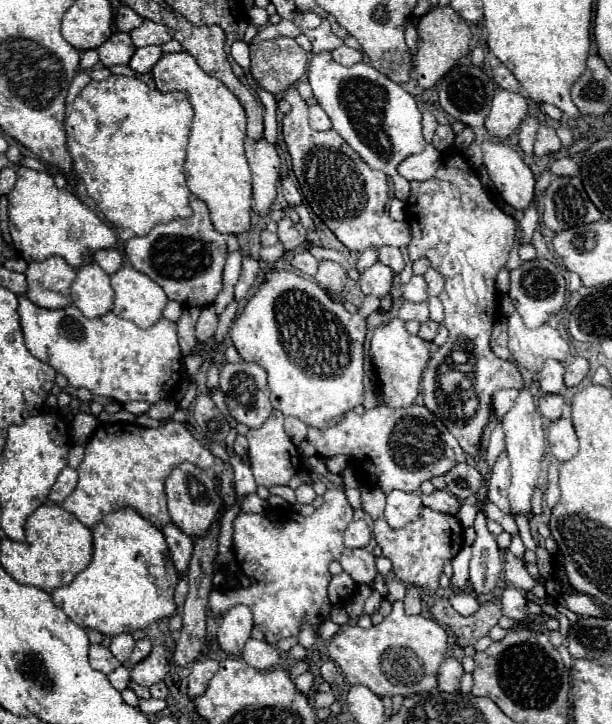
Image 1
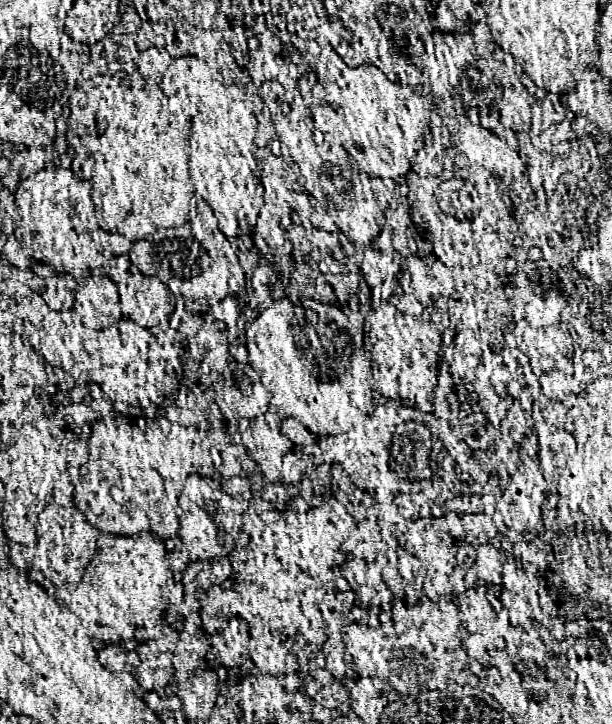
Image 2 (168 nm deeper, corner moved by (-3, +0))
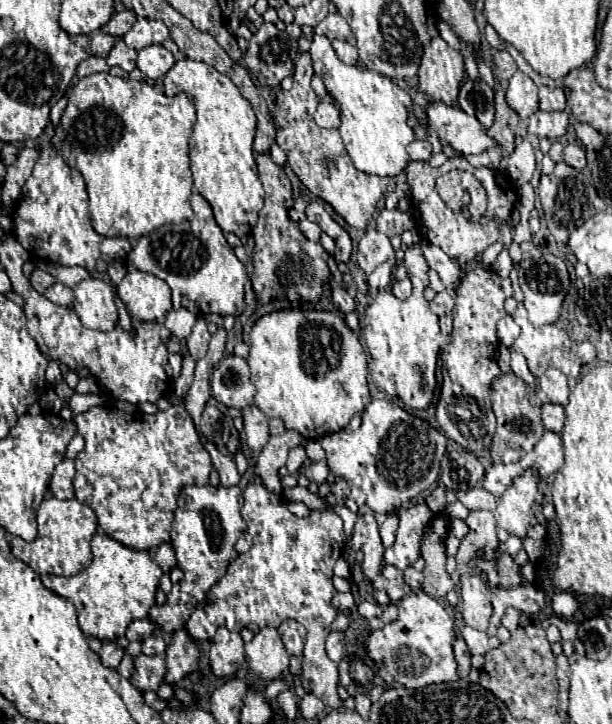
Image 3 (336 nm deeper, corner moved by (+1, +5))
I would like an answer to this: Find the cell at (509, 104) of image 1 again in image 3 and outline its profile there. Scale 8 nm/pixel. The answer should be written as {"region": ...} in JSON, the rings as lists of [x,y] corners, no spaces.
{"region":[[[517,71],[509,79],[509,89],[507,89],[505,97],[507,97],[507,103],[511,105],[511,109],[515,109],[521,119],[527,119],[529,115],[533,115],[539,109],[537,85],[523,71]]]}

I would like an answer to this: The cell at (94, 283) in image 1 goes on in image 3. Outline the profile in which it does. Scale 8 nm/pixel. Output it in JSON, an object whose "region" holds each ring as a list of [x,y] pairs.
{"region":[[[91,277],[81,281],[73,289],[73,293],[73,309],[85,327],[99,331],[115,329],[115,325],[119,323],[119,315],[115,305],[115,289],[109,283]]]}

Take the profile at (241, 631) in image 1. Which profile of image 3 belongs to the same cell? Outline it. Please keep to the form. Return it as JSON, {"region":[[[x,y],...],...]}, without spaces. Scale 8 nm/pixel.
{"region":[[[219,627],[215,639],[211,641],[209,660],[215,677],[235,675],[245,661],[241,635],[227,631],[227,627]]]}

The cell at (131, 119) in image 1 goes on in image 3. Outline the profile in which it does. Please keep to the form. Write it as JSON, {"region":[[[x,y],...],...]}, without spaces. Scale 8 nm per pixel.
{"region":[[[95,73],[79,79],[69,95],[69,105],[61,117],[61,127],[71,145],[69,165],[77,169],[89,193],[89,217],[93,229],[103,237],[139,239],[167,223],[193,219],[189,205],[193,177],[189,169],[189,137],[195,125],[195,107],[187,95],[167,97],[145,81]]]}

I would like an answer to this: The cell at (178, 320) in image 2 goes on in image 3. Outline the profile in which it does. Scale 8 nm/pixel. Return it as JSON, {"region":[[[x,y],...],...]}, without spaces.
{"region":[[[171,309],[171,311],[167,313],[163,325],[165,325],[175,337],[179,337],[179,339],[187,339],[187,335],[191,333],[195,321],[197,321],[197,317],[191,315],[187,309],[177,309],[177,311]]]}

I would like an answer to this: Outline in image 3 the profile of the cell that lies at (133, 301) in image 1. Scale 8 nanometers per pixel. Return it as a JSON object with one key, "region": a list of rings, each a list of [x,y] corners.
{"region":[[[131,269],[123,281],[117,285],[117,295],[125,303],[127,311],[141,321],[163,323],[167,311],[171,309],[171,289],[169,285],[137,269]]]}

